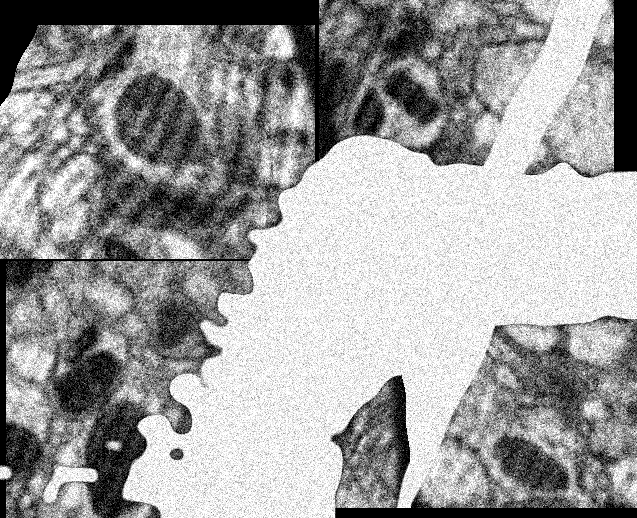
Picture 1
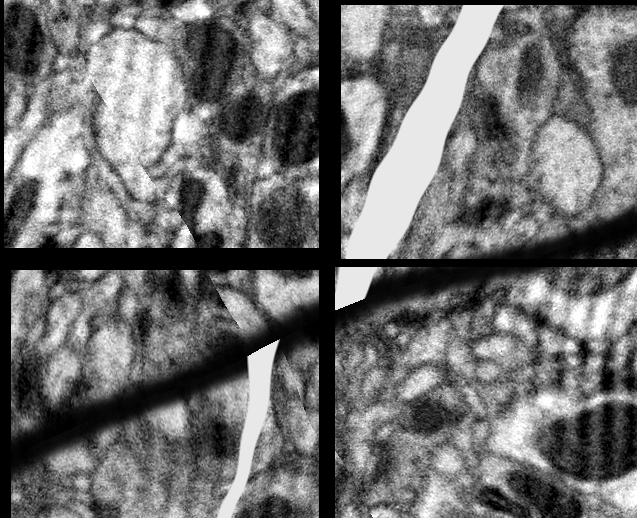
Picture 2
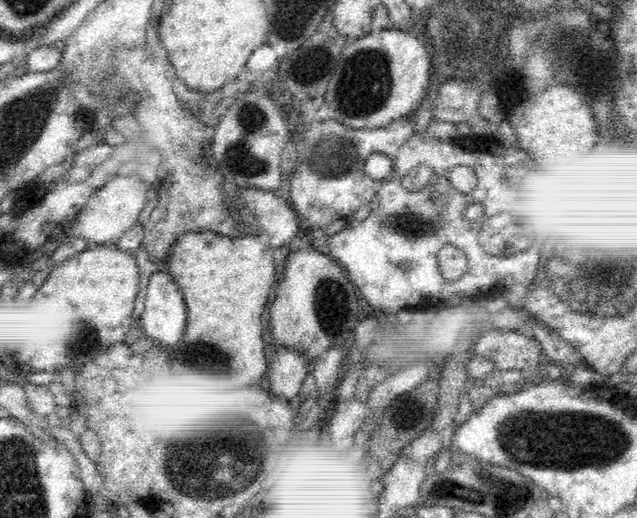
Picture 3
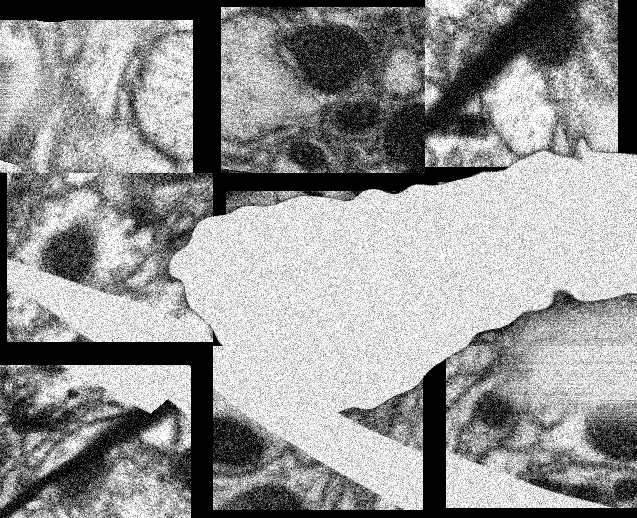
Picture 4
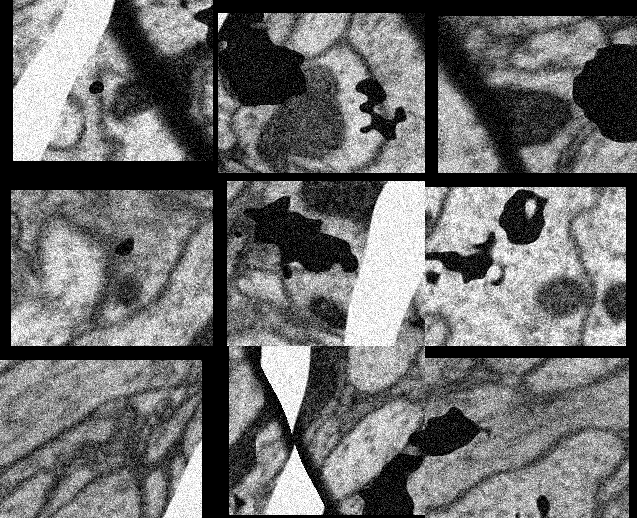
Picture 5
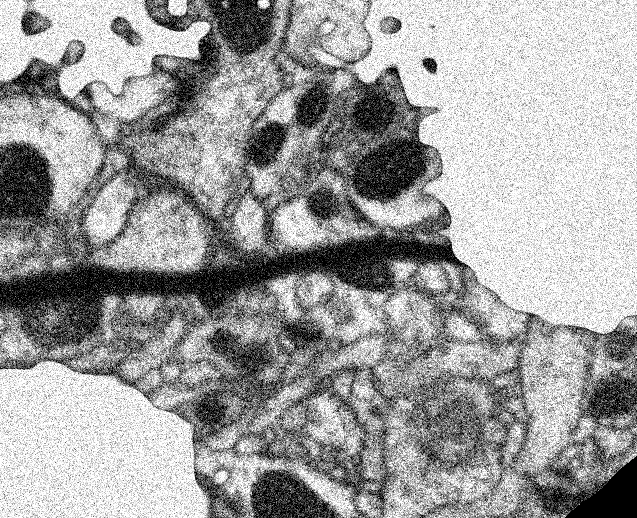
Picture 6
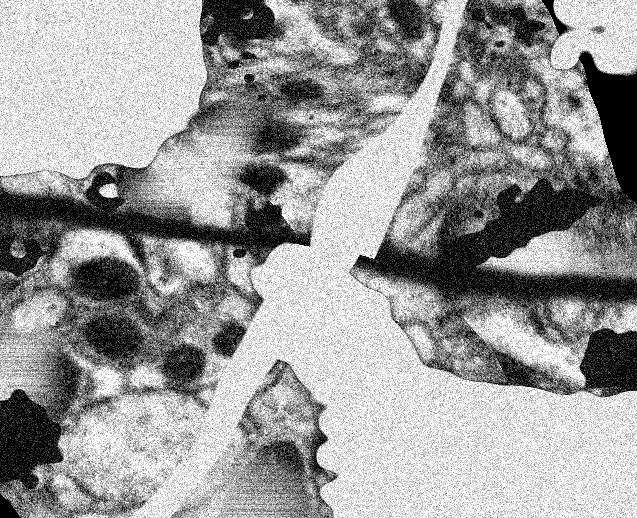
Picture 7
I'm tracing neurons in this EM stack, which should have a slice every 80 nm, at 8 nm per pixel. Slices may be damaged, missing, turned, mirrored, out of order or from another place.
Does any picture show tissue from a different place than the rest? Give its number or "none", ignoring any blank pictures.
5

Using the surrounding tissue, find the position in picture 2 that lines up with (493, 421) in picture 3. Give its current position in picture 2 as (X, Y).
(518, 426)

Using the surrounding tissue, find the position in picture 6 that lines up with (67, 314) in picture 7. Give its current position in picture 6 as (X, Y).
(411, 122)

